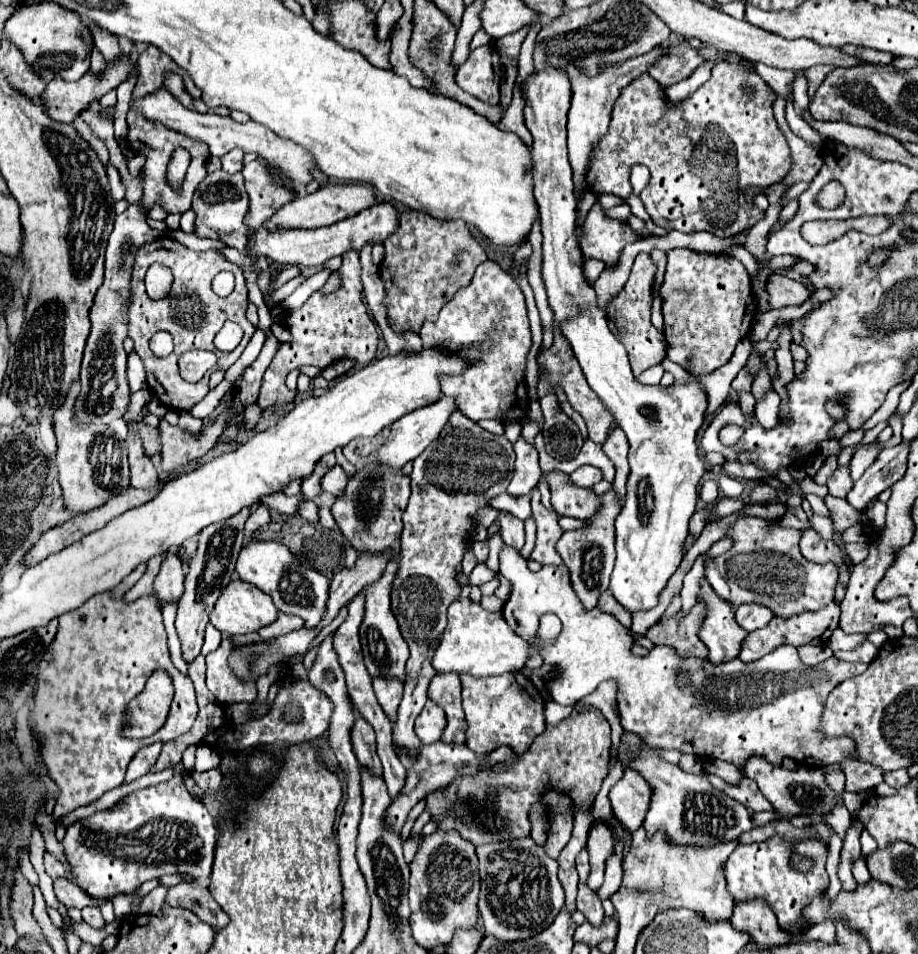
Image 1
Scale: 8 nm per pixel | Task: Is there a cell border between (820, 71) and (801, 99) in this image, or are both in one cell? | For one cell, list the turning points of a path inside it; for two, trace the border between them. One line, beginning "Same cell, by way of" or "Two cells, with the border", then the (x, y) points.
Two cells, with the border (803, 71), (803, 75), (805, 75), (805, 79), (807, 82), (807, 93), (811, 100)

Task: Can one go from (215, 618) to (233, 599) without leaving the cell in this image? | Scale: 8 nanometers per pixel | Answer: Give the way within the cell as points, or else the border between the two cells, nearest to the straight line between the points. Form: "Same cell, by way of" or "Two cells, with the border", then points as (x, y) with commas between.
Same cell, by way of (217, 622)

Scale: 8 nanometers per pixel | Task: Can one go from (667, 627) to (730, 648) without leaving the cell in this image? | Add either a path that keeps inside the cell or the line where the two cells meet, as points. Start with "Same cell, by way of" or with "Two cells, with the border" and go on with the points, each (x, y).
Two cells, with the border (707, 612), (706, 619), (703, 619), (702, 627), (699, 627), (698, 636), (707, 646), (709, 653), (708, 661)

